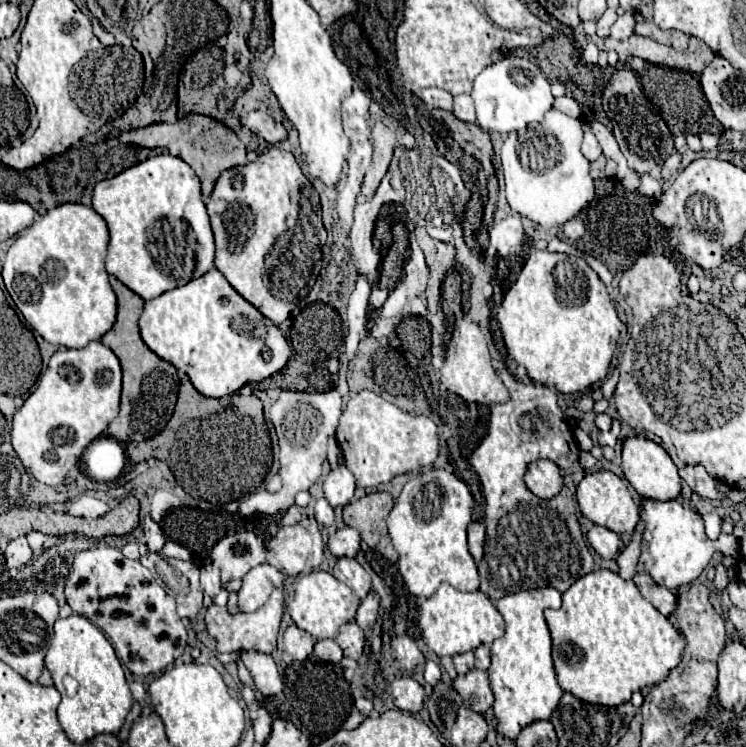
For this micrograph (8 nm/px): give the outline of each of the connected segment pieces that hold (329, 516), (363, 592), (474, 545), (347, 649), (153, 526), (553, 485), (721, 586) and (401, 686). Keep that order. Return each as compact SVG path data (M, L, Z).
M319 498L315 502L315 520L327 528L333 524L333 508L329 506L329 502L325 498Z
M339 558L333 568L333 576L347 584L359 600L363 600L371 590L371 578L355 558Z
M471 522L469 524L469 552L479 562L483 558L483 542L485 542L485 524L483 522Z
M355 622L345 624L345 626L339 630L339 636L337 636L335 640L337 640L337 644L339 644L341 650L343 650L343 656L347 656L347 658L357 660L357 658L363 654L365 634L363 634L363 630L361 630Z
M147 516L143 520L143 530L145 530L145 544L149 548L149 552L161 552L161 548L165 546L165 536L163 536L163 530L159 528L159 524Z
M535 460L527 466L525 484L539 498L553 498L561 492L563 476L551 460Z
M719 563L715 567L715 569L716 569L716 575L713 582L716 589L722 592L729 584L728 576L727 576L728 568L725 567L722 563Z
M403 676L403 678L395 680L391 684L391 688L393 688L395 706L399 710L417 714L423 708L423 696L425 696L425 692L423 692L423 686L415 678Z

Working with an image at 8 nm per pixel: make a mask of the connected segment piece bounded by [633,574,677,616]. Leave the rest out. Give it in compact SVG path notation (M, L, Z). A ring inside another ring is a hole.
M635 574L633 582L639 588L639 592L643 594L643 598L649 600L663 616L669 616L675 610L677 598L667 588L657 586L649 576L643 576L643 574Z

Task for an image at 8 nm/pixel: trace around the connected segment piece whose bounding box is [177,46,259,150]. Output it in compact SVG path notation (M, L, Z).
M209 46L205 50L199 50L187 64L185 64L185 70L183 70L183 76L181 76L181 82L179 82L179 90L177 90L177 106L179 106L179 116L185 116L185 114L205 114L209 118L215 118L219 120L221 124L229 126L237 136L239 140L247 146L247 150L257 150L259 148L259 140L257 136L245 128L239 118L233 114L233 108L231 108L231 100L227 98L227 90L225 90L225 80L223 80L223 50L219 46Z

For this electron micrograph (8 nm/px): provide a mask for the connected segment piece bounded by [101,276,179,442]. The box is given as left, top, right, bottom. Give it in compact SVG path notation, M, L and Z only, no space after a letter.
M115 276L109 278L111 286L117 294L119 310L117 310L117 322L115 326L101 338L105 346L109 346L115 356L121 362L123 368L123 394L121 394L121 410L119 416L109 424L109 436L113 436L119 442L131 442L131 440L147 440L159 434L165 424L169 422L175 402L177 402L177 390L179 390L179 376L173 364L159 358L155 352L143 344L143 338L139 334L137 320L143 310L143 298L137 296L133 290L129 290L123 282L119 282Z

